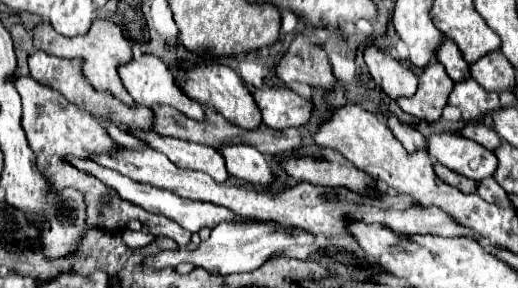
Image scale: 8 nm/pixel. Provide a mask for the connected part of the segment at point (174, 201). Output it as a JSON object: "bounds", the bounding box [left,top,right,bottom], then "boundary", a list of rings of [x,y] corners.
{"bounds":[68,159,242,233],"boundary":[[[68,159],[68,161],[70,161],[74,167],[96,175],[96,177],[98,177],[100,181],[104,181],[108,187],[116,189],[118,195],[122,195],[122,199],[126,199],[126,201],[130,201],[130,203],[134,203],[134,205],[146,209],[148,213],[164,215],[164,217],[176,221],[180,227],[184,227],[184,229],[188,229],[188,231],[192,231],[192,233],[200,231],[202,227],[210,227],[210,229],[212,229],[212,227],[216,227],[218,223],[236,221],[236,219],[240,221],[240,219],[242,219],[242,217],[234,215],[232,211],[228,211],[226,207],[220,207],[220,205],[214,205],[214,203],[204,203],[204,201],[194,201],[194,199],[184,199],[184,197],[180,197],[180,195],[176,195],[176,193],[172,193],[172,191],[164,191],[164,189],[156,189],[156,187],[152,187],[152,185],[136,183],[136,181],[132,181],[132,179],[128,179],[128,177],[124,177],[124,175],[112,171],[112,169],[100,167],[100,165],[94,163],[94,161],[82,161],[82,159]]]}

